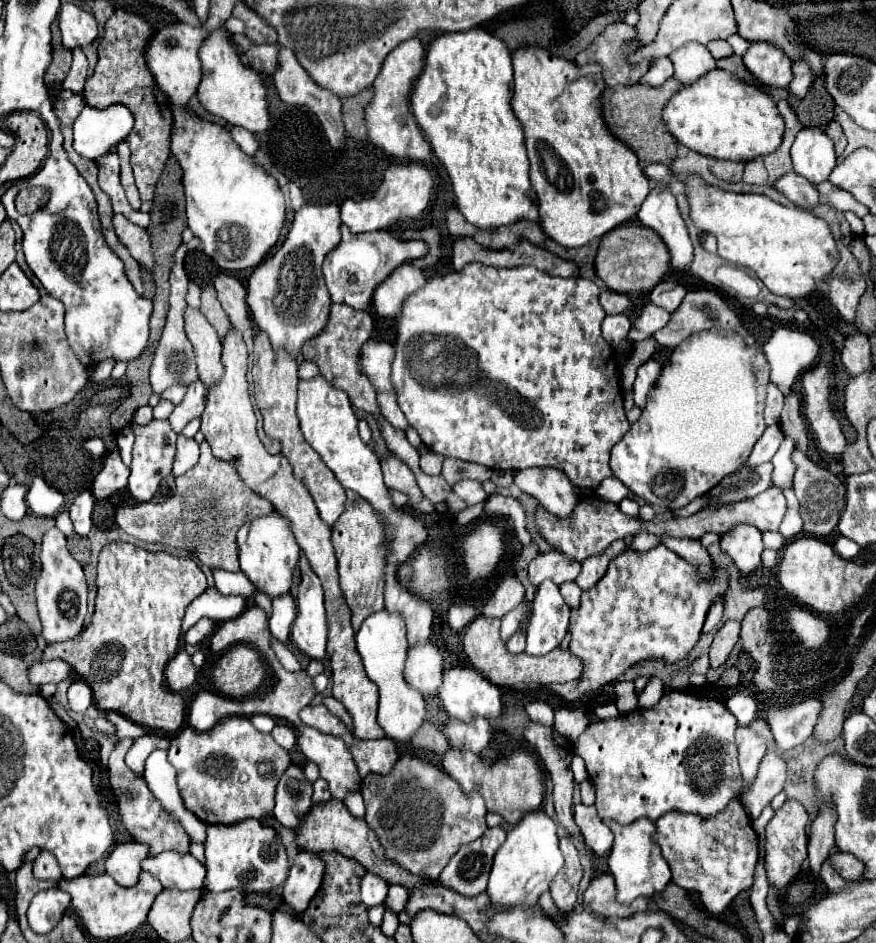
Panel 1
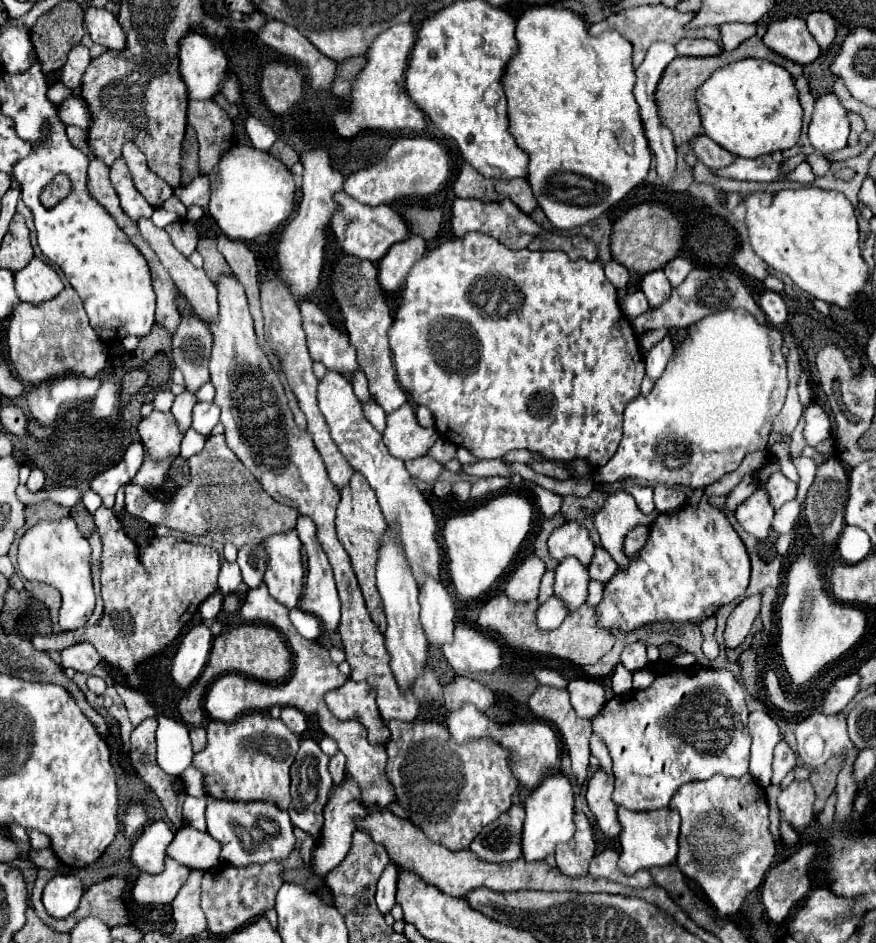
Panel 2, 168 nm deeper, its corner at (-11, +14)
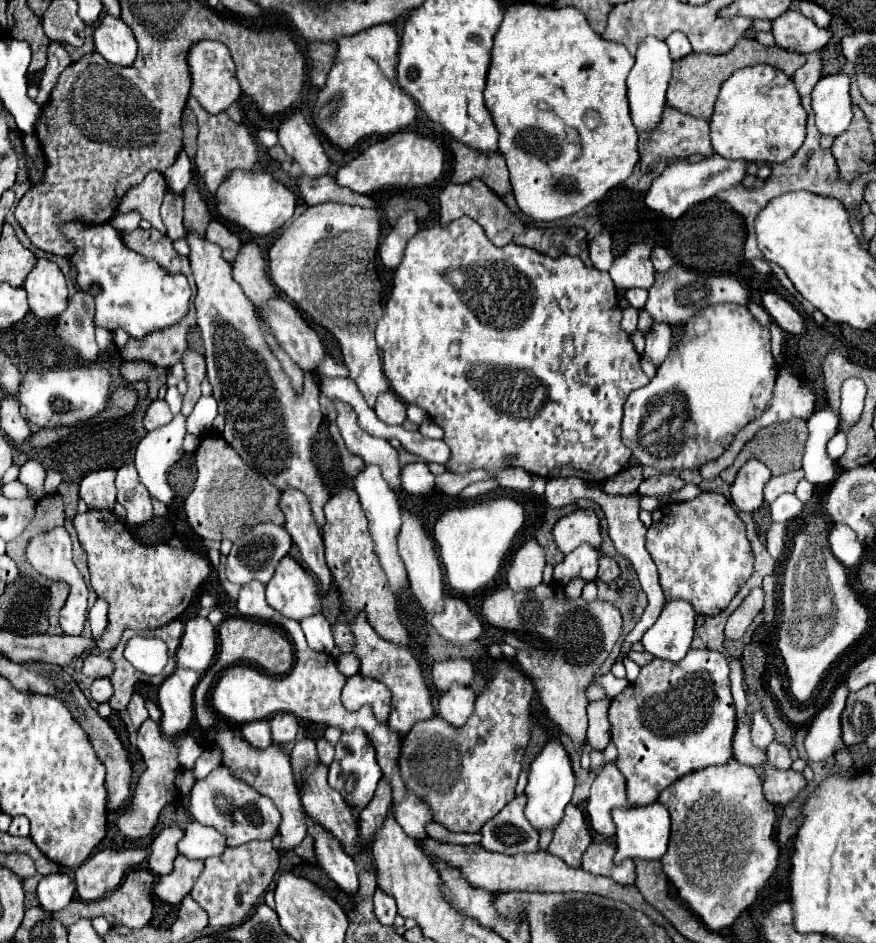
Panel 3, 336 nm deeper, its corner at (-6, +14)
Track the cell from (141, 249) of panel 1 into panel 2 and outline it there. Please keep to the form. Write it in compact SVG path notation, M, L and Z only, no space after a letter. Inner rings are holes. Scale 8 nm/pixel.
M148 218L140 220L138 222L138 228L140 228L140 234L148 240L148 244L152 246L152 250L158 254L160 262L168 268L172 280L176 282L176 286L180 288L180 292L188 298L188 302L192 304L192 308L196 310L196 314L204 320L204 322L212 322L216 318L216 312L218 312L218 304L216 304L216 286L212 284L212 280L206 276L206 272L202 268L194 268L186 256L182 256L180 252L176 252L174 244L170 242L170 236L162 230L162 228L156 228Z

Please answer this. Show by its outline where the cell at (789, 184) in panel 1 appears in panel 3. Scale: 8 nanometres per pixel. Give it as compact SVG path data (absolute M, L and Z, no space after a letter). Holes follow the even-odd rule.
M719 154L705 158L701 162L695 162L695 164L691 164L687 160L679 160L671 166L667 166L663 170L663 174L653 180L651 188L645 194L645 204L651 210L663 214L665 218L675 220L683 212L687 212L691 206L695 206L703 200L709 200L711 196L715 196L721 190L727 190L731 186L741 184L745 174L747 174L747 162L745 160L727 160Z

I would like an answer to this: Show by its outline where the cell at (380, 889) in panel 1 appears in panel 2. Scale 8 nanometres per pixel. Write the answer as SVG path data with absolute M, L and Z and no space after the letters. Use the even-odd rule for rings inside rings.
M390 864L384 874L378 880L378 890L376 890L376 904L382 914L388 914L394 904L396 904L396 866Z

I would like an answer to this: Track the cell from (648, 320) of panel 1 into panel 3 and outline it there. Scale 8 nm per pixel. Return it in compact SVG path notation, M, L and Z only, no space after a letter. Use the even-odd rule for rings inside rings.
M633 242L629 250L615 258L611 266L611 278L615 282L617 290L629 290L629 288L645 288L649 290L655 282L655 268L649 260L653 242Z

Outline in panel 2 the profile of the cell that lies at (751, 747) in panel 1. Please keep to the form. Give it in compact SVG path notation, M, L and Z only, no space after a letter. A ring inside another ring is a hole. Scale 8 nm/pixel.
M752 712L748 718L748 730L752 736L750 772L754 780L766 788L772 772L772 750L780 742L778 724L766 712Z

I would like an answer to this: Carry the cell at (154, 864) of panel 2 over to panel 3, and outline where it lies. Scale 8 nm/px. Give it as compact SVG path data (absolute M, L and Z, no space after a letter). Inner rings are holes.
M169 826L161 830L153 842L149 844L149 870L155 876L169 874L173 870L173 860L177 856L177 842L183 838L183 830L177 826Z

